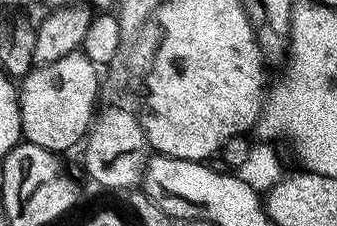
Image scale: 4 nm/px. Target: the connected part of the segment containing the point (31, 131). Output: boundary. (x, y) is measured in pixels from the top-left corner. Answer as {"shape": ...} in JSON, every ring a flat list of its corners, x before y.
{"shape":[[82,50,61,57,61,61,53,61,32,67,30,73,21,81,19,91,19,108,21,109,22,138,33,145,41,145,41,149,49,149,56,153,64,153,70,147,78,148,86,140,93,120,96,118,95,102,99,99,99,83,101,87,100,68]]}

